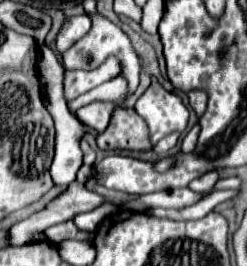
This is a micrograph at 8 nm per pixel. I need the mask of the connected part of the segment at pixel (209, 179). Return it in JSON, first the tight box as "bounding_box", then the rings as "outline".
{"bounding_box":[189,172,217,192],"outline":[[[205,172],[205,174],[199,176],[197,180],[193,180],[193,182],[189,184],[189,188],[195,190],[195,192],[209,192],[215,182],[217,182],[217,172]]]}

